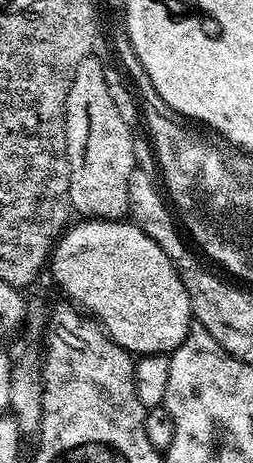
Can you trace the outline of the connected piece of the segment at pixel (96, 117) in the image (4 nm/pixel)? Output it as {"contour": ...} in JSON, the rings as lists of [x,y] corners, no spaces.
{"contour":[[[102,58],[83,59],[79,63],[79,71],[75,71],[75,79],[71,83],[71,95],[67,95],[65,108],[65,134],[67,135],[67,159],[71,179],[69,180],[69,204],[74,214],[85,219],[103,221],[120,221],[129,212],[127,199],[127,183],[133,170],[138,168],[137,153],[133,150],[133,133],[109,90],[109,81],[105,78]]]}

